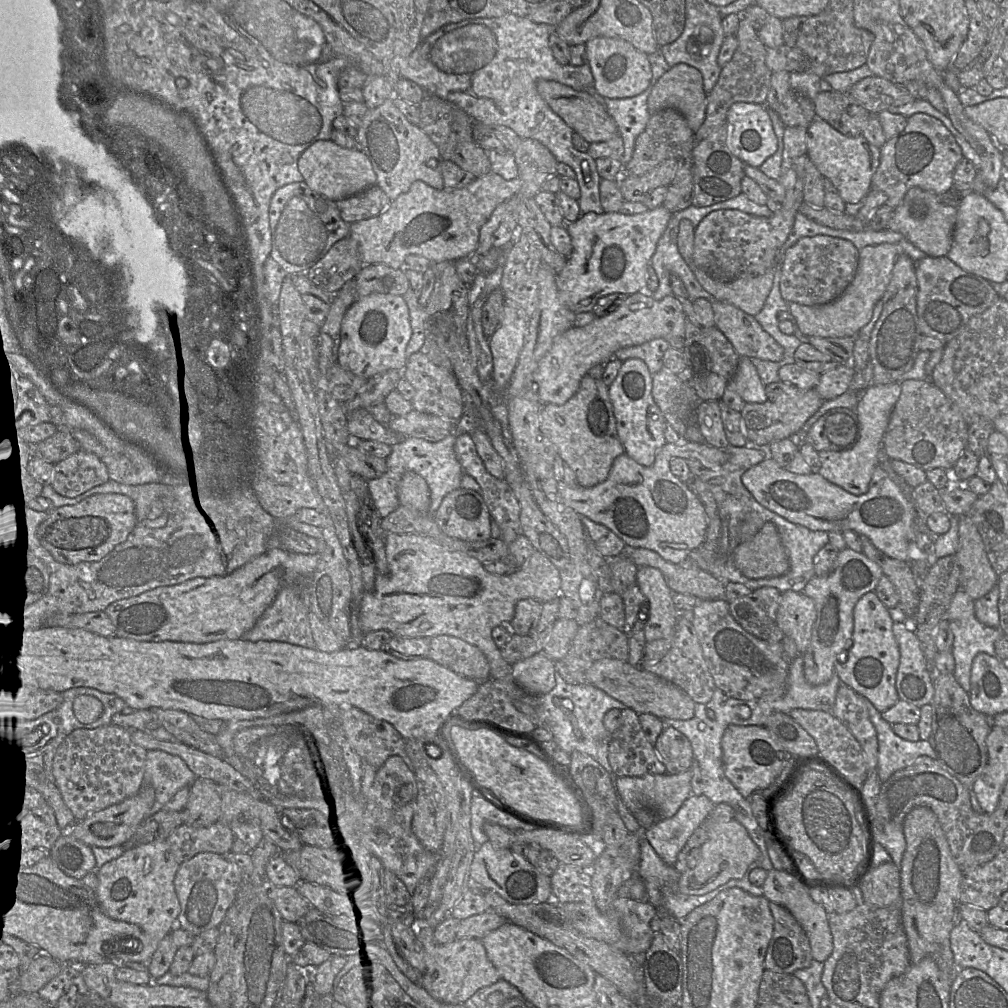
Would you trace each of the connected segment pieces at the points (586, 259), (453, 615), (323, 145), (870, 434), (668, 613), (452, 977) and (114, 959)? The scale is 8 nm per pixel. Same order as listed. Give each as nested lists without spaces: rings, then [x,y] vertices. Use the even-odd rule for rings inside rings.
[[[660,206],[633,215],[588,212],[581,214],[574,222],[566,221],[572,252],[565,267],[556,274],[562,301],[576,313],[592,312],[603,296],[645,292],[648,266],[671,216],[672,213],[667,208]]]
[[[385,533],[384,544],[388,573],[377,575],[373,589],[364,591],[354,603],[350,612],[352,640],[358,640],[369,631],[381,629],[408,637],[452,635],[477,646],[484,653],[490,665],[491,678],[513,680],[512,664],[503,659],[501,649],[493,640],[492,630],[512,621],[516,604],[522,599],[534,599],[541,603],[558,599],[561,596],[559,568],[535,551],[521,568],[495,575],[486,571],[482,562],[474,557],[452,550],[427,536]]]
[[[319,140],[309,146],[298,160],[306,184],[330,200],[338,201],[377,184],[377,177],[367,155],[361,150],[341,147],[333,140]]]
[[[900,383],[873,385],[861,393],[855,413],[860,424],[860,437],[851,448],[842,451],[820,451],[821,462],[818,474],[829,482],[854,495],[863,495],[869,490],[875,467],[881,462],[881,447],[893,407],[901,394]]]
[[[651,566],[638,567],[636,585],[649,602],[648,618],[643,628],[646,642],[674,636],[679,611],[673,605],[673,592],[660,570]]]
[[[420,924],[415,935],[425,949],[425,971],[421,986],[436,1000],[447,1004],[463,1004],[476,991],[499,981],[500,975],[489,960],[486,949],[478,938],[460,938],[438,944],[433,936],[434,927]]]
[[[160,840],[128,848],[120,857],[96,868],[97,899],[102,912],[114,920],[136,924],[142,929],[139,944],[133,947],[137,952],[114,952],[107,963],[150,962],[161,940],[177,926],[181,906],[174,880],[179,867],[168,841]]]

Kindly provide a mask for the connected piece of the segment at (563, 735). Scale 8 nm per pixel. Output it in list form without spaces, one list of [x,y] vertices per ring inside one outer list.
[[[556,674],[555,687],[540,696],[538,701],[537,714],[542,723],[538,727],[548,729],[553,735],[553,741],[565,752],[586,753],[611,772],[607,753],[611,732],[605,728],[603,718],[609,710],[625,707],[625,704],[592,684],[570,684]]]

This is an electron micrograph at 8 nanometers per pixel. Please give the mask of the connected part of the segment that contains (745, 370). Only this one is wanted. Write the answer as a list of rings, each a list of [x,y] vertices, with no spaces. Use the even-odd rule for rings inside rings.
[[[740,358],[733,388],[746,403],[763,403],[767,400],[765,385],[750,358]]]

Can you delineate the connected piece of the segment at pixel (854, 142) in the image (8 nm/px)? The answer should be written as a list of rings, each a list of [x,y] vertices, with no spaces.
[[[815,119],[807,128],[807,154],[824,178],[829,179],[846,204],[856,204],[866,197],[880,164],[880,151],[862,135],[845,136],[823,119]]]

